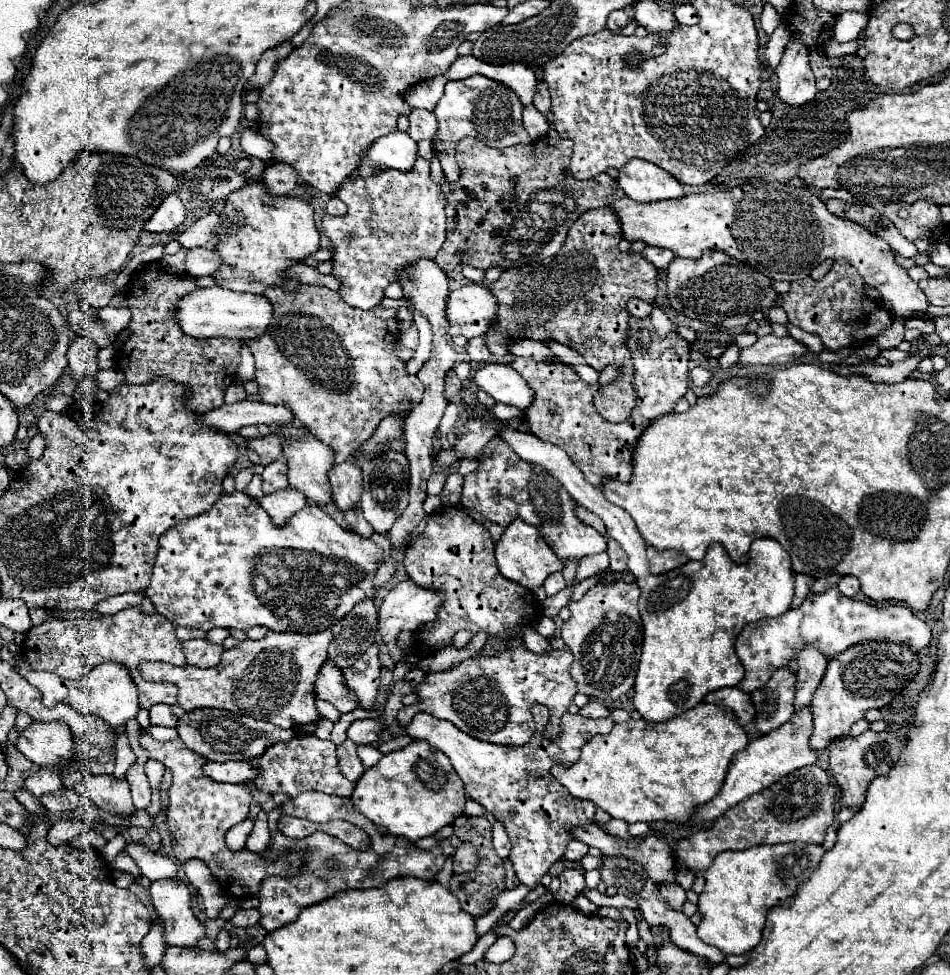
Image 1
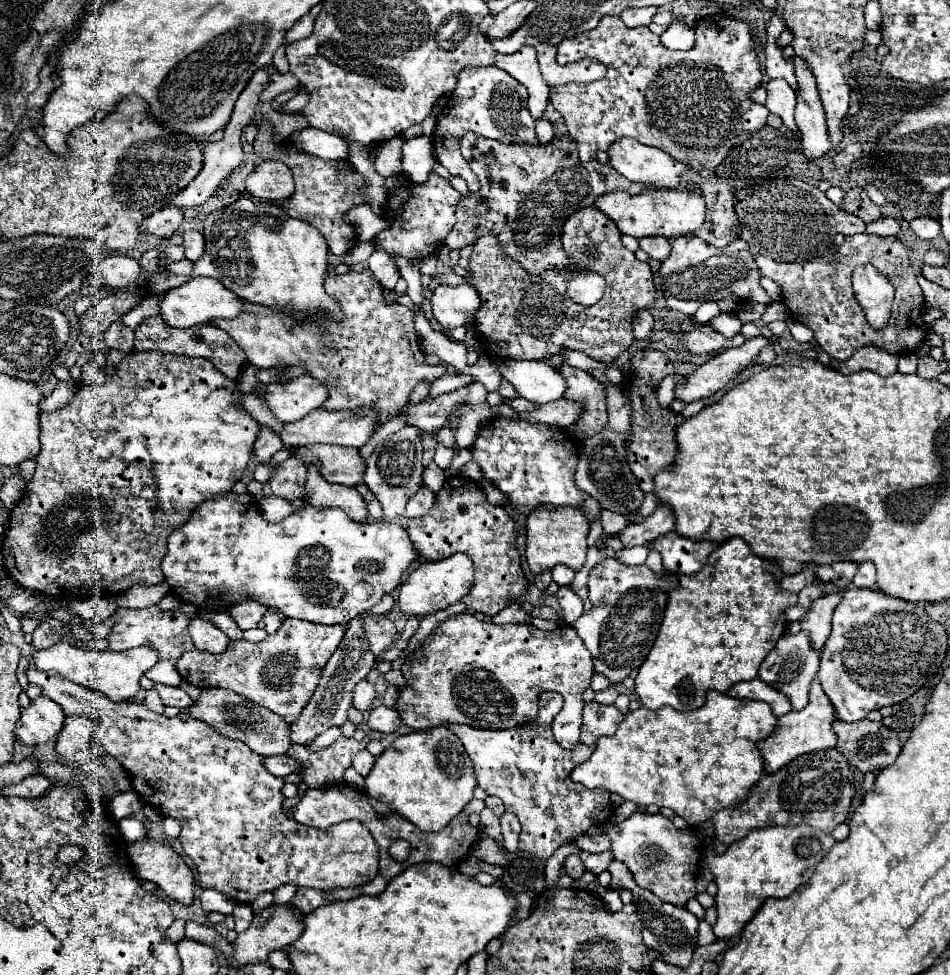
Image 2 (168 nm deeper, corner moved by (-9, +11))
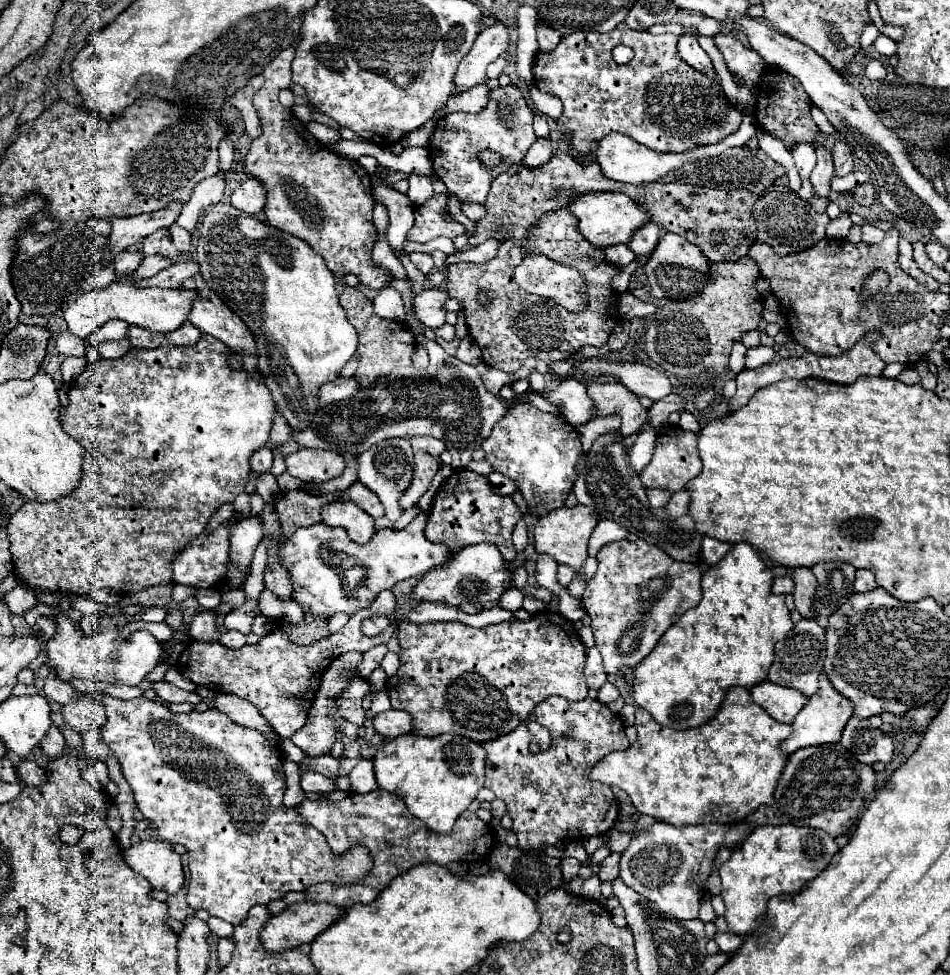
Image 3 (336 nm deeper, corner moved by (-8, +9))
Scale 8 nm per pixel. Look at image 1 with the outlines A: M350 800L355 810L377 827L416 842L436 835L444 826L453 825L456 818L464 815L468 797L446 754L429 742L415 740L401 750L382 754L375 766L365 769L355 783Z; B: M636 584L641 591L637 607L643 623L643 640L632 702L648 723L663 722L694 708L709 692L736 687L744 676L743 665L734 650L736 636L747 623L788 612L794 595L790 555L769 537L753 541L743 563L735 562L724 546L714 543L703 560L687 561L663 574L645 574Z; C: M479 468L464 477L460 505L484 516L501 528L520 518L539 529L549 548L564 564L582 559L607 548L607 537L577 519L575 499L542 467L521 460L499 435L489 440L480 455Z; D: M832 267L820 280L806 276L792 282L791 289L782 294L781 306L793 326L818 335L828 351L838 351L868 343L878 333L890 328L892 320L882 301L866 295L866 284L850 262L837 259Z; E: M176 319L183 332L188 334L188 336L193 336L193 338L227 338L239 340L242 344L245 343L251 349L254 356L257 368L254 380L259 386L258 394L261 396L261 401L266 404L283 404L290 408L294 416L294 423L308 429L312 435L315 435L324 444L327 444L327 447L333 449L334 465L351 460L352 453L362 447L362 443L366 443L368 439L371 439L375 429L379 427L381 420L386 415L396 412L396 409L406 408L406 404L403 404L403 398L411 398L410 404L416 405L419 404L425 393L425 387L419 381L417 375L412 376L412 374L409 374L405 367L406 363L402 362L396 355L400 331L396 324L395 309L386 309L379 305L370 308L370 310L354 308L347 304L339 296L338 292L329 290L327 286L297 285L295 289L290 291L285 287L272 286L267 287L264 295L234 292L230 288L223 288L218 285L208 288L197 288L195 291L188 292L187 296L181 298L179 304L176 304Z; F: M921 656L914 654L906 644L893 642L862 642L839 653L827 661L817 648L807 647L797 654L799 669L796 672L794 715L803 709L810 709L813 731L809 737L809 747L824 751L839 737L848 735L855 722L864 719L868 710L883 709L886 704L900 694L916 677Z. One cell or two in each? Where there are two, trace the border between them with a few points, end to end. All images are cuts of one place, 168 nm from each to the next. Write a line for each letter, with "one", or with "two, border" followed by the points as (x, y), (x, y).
A: one
B: one
C: one
D: one
E: two, border (264, 294), (271, 306), (271, 319), (261, 335), (246, 339), (244, 342)
F: two, border (828, 661), (820, 683), (812, 695), (810, 708)

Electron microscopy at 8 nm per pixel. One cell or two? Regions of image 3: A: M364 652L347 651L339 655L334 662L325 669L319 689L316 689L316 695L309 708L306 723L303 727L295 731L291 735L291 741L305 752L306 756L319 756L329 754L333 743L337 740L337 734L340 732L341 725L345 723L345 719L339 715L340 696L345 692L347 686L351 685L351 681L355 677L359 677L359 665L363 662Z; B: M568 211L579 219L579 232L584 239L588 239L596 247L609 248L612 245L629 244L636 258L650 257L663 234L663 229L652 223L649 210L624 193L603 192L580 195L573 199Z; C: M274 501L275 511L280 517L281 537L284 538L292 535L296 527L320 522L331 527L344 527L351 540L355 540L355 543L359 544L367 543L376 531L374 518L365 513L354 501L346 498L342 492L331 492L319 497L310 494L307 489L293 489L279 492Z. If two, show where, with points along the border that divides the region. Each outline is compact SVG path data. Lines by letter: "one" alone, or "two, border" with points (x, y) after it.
A: one
B: two, border (651, 222), (641, 226), (630, 237), (628, 243)
C: two, border (344, 496), (334, 498), (320, 509), (322, 521)

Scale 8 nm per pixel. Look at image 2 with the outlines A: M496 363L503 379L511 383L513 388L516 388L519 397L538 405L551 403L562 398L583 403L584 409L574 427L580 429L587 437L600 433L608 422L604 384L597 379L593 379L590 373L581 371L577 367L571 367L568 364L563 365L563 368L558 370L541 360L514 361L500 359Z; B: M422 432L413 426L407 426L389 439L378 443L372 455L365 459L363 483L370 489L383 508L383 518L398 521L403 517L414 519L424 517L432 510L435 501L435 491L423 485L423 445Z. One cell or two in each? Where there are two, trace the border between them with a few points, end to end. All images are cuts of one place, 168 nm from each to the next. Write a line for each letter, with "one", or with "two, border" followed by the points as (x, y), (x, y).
A: two, border (560, 370), (559, 373), (566, 384), (565, 397)
B: two, border (423, 485), (405, 504), (403, 516)

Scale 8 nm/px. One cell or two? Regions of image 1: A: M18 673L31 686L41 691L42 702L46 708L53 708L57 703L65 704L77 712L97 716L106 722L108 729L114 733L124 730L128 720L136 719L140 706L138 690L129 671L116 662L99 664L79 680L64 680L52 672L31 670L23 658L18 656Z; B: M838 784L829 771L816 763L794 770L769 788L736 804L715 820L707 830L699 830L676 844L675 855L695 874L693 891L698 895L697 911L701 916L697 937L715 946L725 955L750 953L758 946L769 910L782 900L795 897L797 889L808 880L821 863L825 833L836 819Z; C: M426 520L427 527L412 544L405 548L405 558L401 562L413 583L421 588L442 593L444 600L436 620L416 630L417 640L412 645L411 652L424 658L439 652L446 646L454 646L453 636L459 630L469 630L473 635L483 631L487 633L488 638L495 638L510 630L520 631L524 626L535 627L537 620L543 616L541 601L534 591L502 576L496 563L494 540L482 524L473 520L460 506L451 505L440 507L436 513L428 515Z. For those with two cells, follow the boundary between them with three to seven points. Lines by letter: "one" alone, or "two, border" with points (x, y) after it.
A: one
B: two, border (821, 845), (788, 841), (722, 851), (704, 872), (704, 885), (698, 895)
C: one

